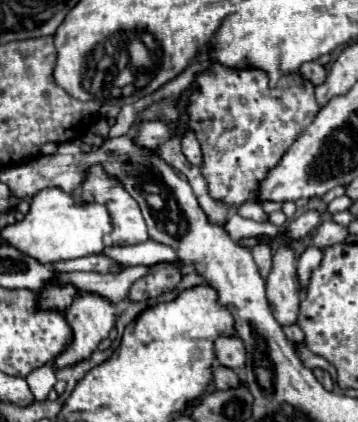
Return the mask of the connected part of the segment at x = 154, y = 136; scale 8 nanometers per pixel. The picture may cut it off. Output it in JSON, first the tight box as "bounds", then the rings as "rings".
{"bounds":[134,122,172,150],"rings":[[[140,122],[136,126],[136,130],[138,130],[138,136],[134,138],[136,144],[140,144],[144,148],[150,148],[150,150],[158,150],[158,146],[162,142],[166,142],[172,134],[166,128],[166,124],[162,124],[162,122]]]}

